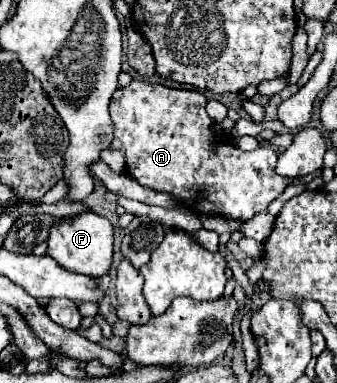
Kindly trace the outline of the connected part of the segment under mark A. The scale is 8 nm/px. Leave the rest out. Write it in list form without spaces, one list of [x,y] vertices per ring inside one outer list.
[[[135,78],[111,98],[115,124],[111,148],[125,150],[125,170],[141,186],[173,194],[191,212],[245,222],[281,196],[289,182],[275,172],[277,152],[273,148],[243,152],[223,138],[217,140],[205,104],[203,92],[173,90]]]

